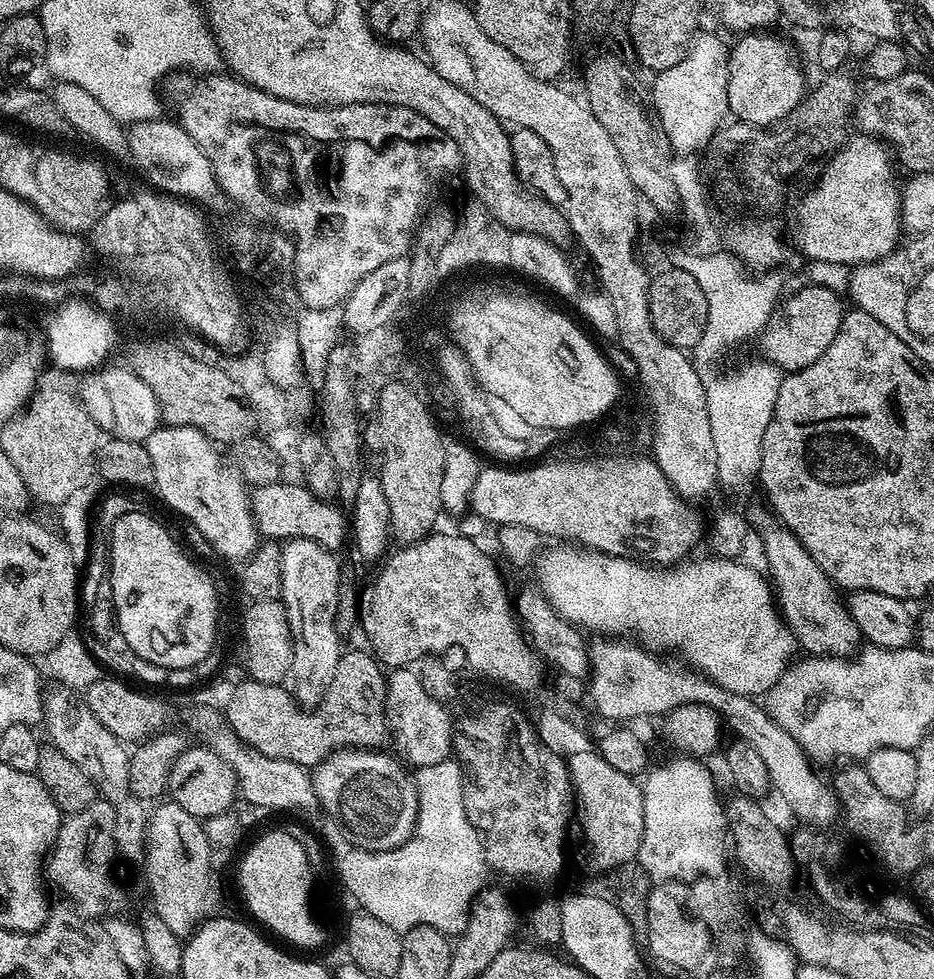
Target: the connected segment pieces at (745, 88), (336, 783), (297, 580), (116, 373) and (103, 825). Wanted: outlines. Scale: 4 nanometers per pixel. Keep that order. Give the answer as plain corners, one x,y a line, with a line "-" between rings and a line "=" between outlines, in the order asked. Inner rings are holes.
772,30
748,31
728,53
728,110
737,121
776,126
804,99
804,72
792,57
792,48
=
344,748
327,756
311,773
319,807
324,807
348,831
351,843
355,847
364,848
367,852
394,850
405,844
416,828
418,798
415,779
409,773
408,776
404,773
405,765
399,759
391,760
386,753
384,750
=
294,538
283,541
282,554
282,590
279,601
286,610
286,618
292,635
292,671
290,673
290,691
296,703
305,710
317,708
334,678
334,670
340,661
341,629
336,622
336,611
340,601
340,564
336,561
337,553
331,548
323,548
310,538
=
104,366
81,375
78,399
90,414
92,421
100,428
101,433
118,440
142,442
150,438
150,434
154,434
156,428
161,427
162,417
158,398
154,390
150,390
150,386
146,386
146,382
142,382
142,378
138,378
131,368
110,367
=
97,798
86,810
71,813
61,823
58,838
52,843
52,850
46,857
46,880
64,896
69,896
71,903
89,918
105,918
123,913
124,888
116,884
116,876
112,873
112,863
117,863
118,855
114,842
115,810
110,802

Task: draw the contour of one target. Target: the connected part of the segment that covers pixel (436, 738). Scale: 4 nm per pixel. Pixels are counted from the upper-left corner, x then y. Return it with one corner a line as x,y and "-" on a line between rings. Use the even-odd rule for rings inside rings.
399,667
393,669
387,677
387,702
385,704
385,712
387,714
389,733
392,744
396,746
399,753
397,755
407,764
414,768
422,766
432,766
437,762
442,762
451,757
454,746
454,735
456,726
452,718
444,706
443,701
432,697
421,684
421,680
415,669
409,667

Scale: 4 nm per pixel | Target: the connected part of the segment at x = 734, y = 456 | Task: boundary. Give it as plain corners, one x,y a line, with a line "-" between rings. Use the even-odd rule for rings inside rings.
759,359
742,365
740,372
729,376
704,376
710,431
714,434
714,450
718,454
716,479
721,489
744,488
760,475
762,438
778,402
782,372
771,360

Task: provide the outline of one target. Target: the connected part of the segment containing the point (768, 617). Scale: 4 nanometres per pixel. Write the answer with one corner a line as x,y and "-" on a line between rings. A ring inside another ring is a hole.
568,542
552,547
556,548
549,552
547,549
535,565
536,580
540,583
536,584
553,610
571,625
584,630
589,628
596,632
592,634
607,634
612,638
627,637
624,635
629,632
637,636
641,640
639,643
648,650
673,648
693,664
691,667
702,674
703,679
711,680
727,692
753,698
767,694
797,655
796,638
780,615
769,581
743,562
709,558
689,559
675,566
649,566
635,558
608,556

